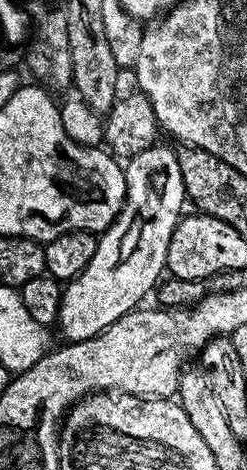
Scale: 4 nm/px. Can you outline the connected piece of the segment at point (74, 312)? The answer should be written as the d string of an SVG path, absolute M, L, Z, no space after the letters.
M157 144L127 159L125 166L126 196L120 214L99 235L90 264L63 287L60 295L58 330L70 342L101 334L114 320L137 309L143 303L140 301L157 289L168 264L170 236L181 220L184 202L186 206L176 150Z

